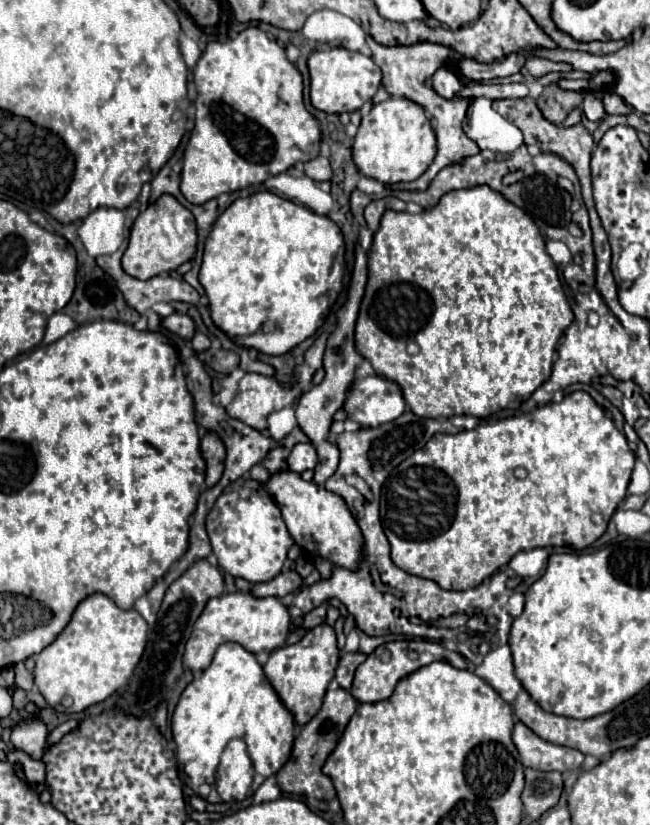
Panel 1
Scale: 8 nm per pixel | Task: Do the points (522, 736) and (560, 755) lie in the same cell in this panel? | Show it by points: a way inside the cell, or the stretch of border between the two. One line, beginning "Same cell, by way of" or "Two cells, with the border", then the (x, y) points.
Same cell, by way of (538, 743)

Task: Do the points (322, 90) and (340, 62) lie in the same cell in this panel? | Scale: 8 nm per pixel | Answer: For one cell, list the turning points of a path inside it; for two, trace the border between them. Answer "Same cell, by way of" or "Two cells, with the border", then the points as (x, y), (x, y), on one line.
Same cell, by way of (324, 90)

